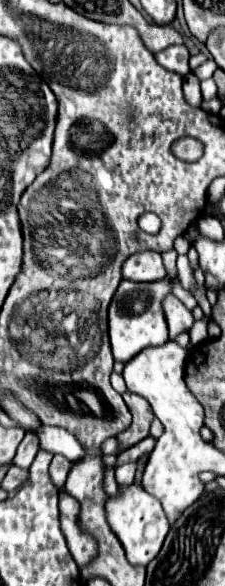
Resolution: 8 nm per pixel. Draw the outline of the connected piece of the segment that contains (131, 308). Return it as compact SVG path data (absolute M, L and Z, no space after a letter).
M121 280L113 302L109 304L109 342L115 362L129 362L133 354L145 350L145 346L161 346L169 340L167 322L161 310L161 300L171 292L171 282L131 282Z

